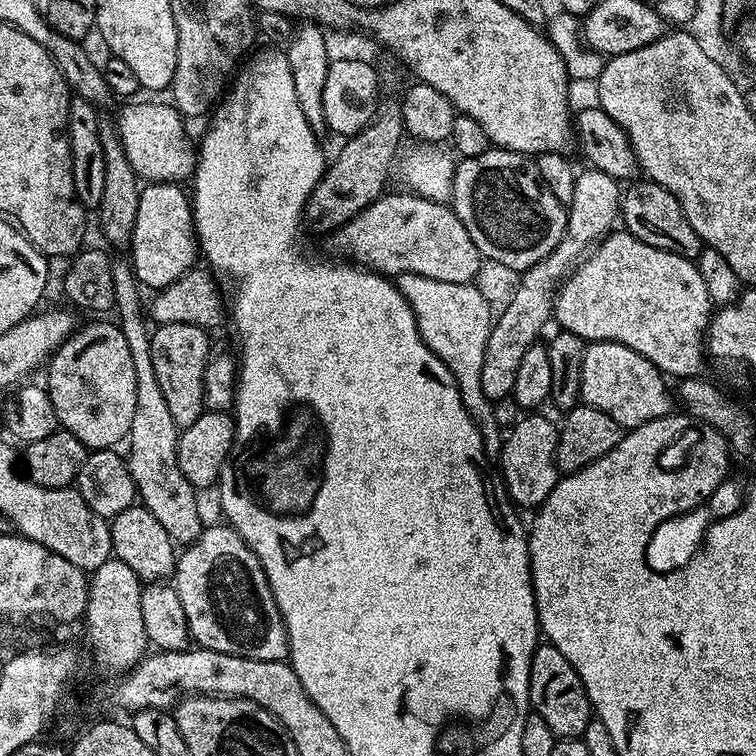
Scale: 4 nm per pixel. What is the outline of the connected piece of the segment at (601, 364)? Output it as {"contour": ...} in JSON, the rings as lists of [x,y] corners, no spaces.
{"contour":[[[605,340],[589,343],[584,349],[579,399],[602,410],[602,414],[610,414],[625,430],[669,415],[674,408],[673,389],[660,369],[642,358],[642,354],[630,350],[630,346]]]}

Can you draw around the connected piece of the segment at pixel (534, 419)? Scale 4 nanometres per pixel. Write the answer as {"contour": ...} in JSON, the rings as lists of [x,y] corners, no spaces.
{"contour":[[[524,414],[524,417],[509,432],[507,429],[506,435],[504,436],[504,445],[500,451],[500,459],[498,461],[499,475],[503,479],[504,488],[507,490],[513,505],[519,506],[521,509],[529,508],[529,510],[535,510],[539,508],[542,502],[546,502],[550,490],[554,490],[558,479],[556,447],[558,446],[560,433],[555,423],[552,425],[546,417],[536,415],[540,414]]]}

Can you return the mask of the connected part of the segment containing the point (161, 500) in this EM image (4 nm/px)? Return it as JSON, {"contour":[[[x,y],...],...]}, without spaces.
{"contour":[[[113,259],[110,275],[114,278],[114,312],[115,315],[120,315],[118,327],[126,338],[126,346],[130,346],[130,358],[134,358],[136,401],[134,418],[130,422],[130,430],[126,437],[128,469],[134,478],[139,503],[146,510],[150,510],[150,514],[154,514],[158,522],[162,522],[162,530],[166,530],[173,545],[187,546],[200,537],[206,527],[206,521],[200,517],[200,504],[196,501],[197,489],[193,488],[190,482],[186,482],[182,466],[178,466],[178,429],[174,418],[170,418],[170,406],[166,406],[162,386],[158,386],[158,374],[154,374],[150,328],[144,325],[144,320],[140,317],[142,288],[127,259]]]}

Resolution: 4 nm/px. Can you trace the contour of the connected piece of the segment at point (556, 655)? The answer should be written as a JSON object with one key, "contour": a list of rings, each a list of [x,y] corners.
{"contour":[[[547,642],[541,643],[532,656],[528,703],[531,711],[537,712],[558,738],[583,737],[586,726],[594,718],[592,704],[582,686],[582,678],[578,678],[578,670],[566,662],[566,654]]]}

